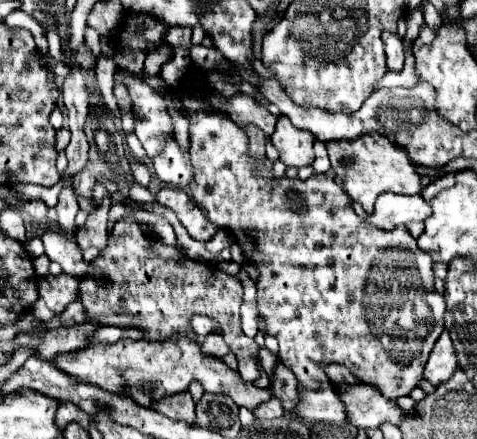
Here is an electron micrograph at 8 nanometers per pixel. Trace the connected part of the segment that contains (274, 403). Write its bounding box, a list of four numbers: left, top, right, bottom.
[254,398,284,420]

